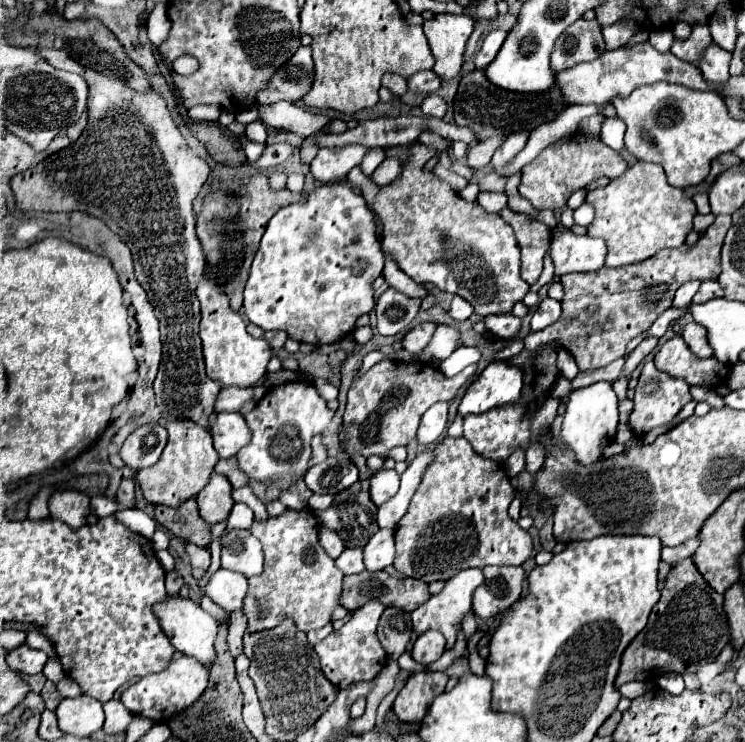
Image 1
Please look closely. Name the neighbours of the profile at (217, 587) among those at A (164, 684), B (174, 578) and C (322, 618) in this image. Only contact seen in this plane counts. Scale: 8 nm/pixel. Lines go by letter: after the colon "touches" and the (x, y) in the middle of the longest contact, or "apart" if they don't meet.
A: apart
B: apart
C: touches (245, 594)

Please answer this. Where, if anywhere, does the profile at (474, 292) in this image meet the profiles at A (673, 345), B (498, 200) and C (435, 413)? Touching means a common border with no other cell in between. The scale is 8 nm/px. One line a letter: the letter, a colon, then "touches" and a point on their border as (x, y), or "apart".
A: apart
B: touches (484, 209)
C: apart

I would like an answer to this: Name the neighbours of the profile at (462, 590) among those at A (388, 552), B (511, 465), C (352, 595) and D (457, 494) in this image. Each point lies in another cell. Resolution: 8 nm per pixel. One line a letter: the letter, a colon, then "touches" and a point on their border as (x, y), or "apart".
A: apart
B: apart
C: touches (421, 603)
D: touches (463, 570)

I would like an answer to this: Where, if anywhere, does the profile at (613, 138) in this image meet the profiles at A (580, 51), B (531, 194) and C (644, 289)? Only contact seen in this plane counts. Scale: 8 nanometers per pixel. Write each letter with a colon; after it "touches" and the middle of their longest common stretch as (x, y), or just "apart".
A: apart
B: touches (608, 145)
C: apart

